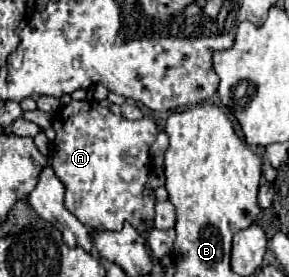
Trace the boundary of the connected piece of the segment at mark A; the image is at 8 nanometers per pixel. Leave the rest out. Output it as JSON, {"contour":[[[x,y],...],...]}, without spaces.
{"contour":[[[71,101],[55,117],[57,137],[53,141],[51,165],[55,167],[57,177],[65,185],[65,207],[89,229],[111,229],[119,231],[123,221],[129,221],[137,231],[153,229],[153,207],[155,197],[145,191],[147,175],[151,171],[149,147],[157,137],[157,127],[151,117],[139,121],[129,121],[125,117],[113,115],[107,107],[101,107],[97,101]]]}

